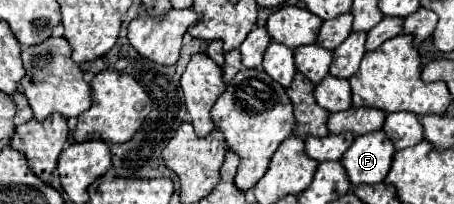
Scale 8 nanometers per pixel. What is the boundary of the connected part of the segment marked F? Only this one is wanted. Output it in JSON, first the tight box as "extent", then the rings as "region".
{"extent":[341,130,395,186],"region":[[[383,130],[361,134],[353,140],[341,162],[353,186],[381,182],[391,166],[395,154],[393,142]]]}

